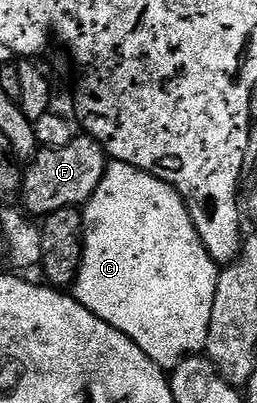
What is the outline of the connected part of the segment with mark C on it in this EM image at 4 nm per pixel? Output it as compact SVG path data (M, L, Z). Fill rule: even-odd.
M111 161L108 162L105 173L101 177L101 183L97 185L91 198L87 200L82 212L83 263L79 267L79 275L73 284L75 300L81 305L85 305L85 309L89 309L89 313L101 317L101 321L113 325L113 329L125 333L125 337L129 337L129 341L133 341L137 345L137 349L141 349L141 353L145 353L145 357L149 357L149 361L153 361L161 369L170 369L180 359L202 352L207 345L209 317L213 313L213 297L217 293L220 268L209 257L205 245L201 245L201 241L197 237L197 229L189 217L189 209L183 204L183 198L180 197L178 191L165 181L161 181L133 165Z

